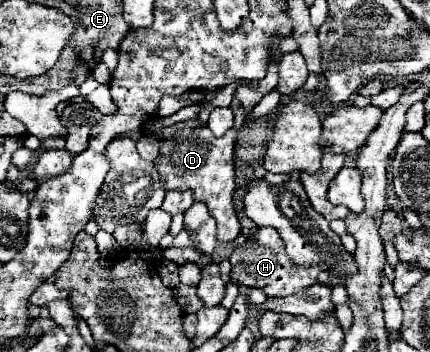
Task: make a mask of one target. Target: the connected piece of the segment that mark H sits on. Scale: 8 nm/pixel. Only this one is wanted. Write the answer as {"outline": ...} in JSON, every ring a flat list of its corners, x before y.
{"outline":[[259,227,255,235,244,246,240,246,232,252,230,264,232,264,232,280,238,286,264,288,266,296,296,294,296,292,312,286,316,282,318,274,322,270,326,270,326,266,294,266,294,262,290,262,288,254,284,250,282,238,271,227]]}

